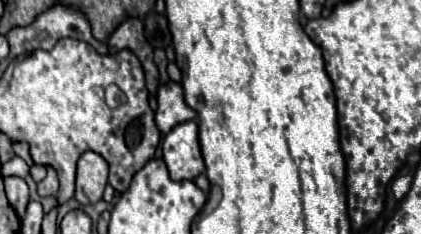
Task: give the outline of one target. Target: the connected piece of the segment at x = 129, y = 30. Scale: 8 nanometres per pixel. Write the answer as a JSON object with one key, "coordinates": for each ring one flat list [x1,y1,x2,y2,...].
{"coordinates":[[127,18,125,22,121,22,115,28,115,32,109,36,107,48,109,48,109,52,119,52,125,48,131,50,141,60,141,64,149,76,157,74,157,68,153,64,153,50,143,36,143,24,139,18]]}

